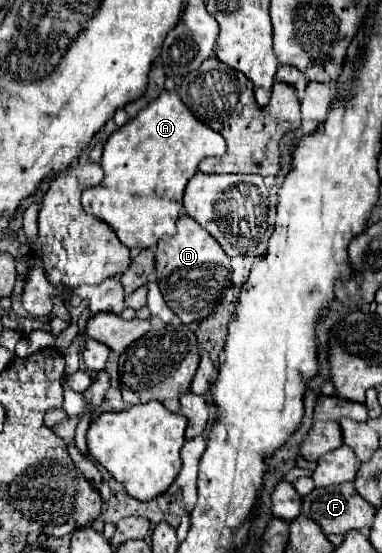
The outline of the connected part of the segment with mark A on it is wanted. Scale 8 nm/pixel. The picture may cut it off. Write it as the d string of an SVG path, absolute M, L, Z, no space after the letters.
M161 91L161 95L155 101L151 101L145 109L141 109L135 119L119 127L107 139L101 157L105 179L97 187L89 189L89 193L85 195L85 207L95 217L103 219L117 233L119 241L131 251L155 247L161 237L175 233L175 221L183 211L185 185L197 173L197 165L201 163L201 159L223 153L225 139L221 137L221 133L201 123L191 113L191 109L181 103L177 91Z

